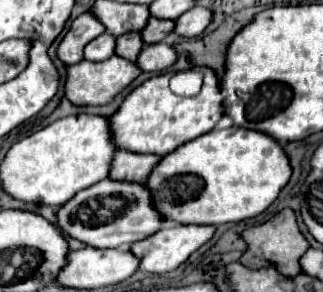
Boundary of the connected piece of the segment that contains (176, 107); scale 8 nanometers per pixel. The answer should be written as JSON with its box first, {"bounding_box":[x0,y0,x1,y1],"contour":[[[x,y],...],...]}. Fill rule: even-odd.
{"bounding_box":[108,68,224,156],"contour":[[[196,68],[198,72],[202,72],[202,88],[200,92],[194,96],[194,98],[182,98],[182,96],[176,96],[170,92],[168,88],[168,80],[170,80],[172,73],[166,72],[166,74],[158,74],[152,76],[150,80],[142,82],[140,86],[136,86],[124,100],[122,104],[118,106],[118,110],[114,114],[110,114],[108,122],[110,122],[110,134],[112,134],[112,140],[114,140],[114,146],[118,150],[128,150],[128,152],[134,152],[134,154],[156,154],[156,156],[164,156],[168,154],[170,150],[176,150],[180,144],[196,138],[196,136],[202,136],[206,132],[210,132],[216,122],[224,116],[222,114],[222,94],[218,90],[218,76],[210,70],[210,68]]]}

